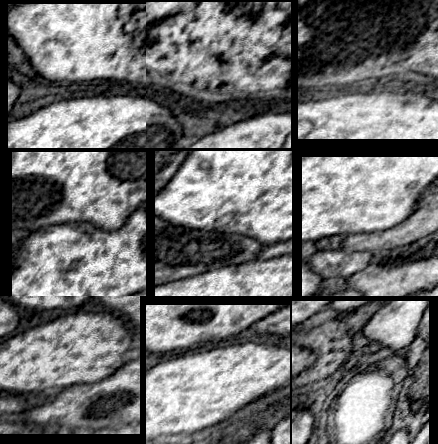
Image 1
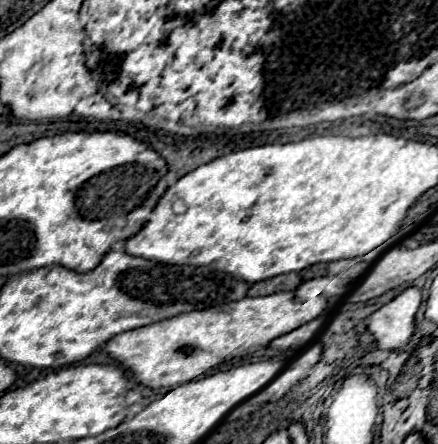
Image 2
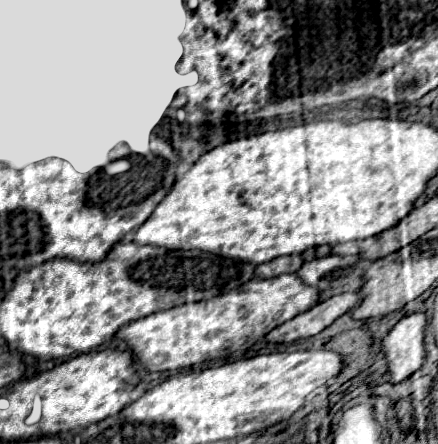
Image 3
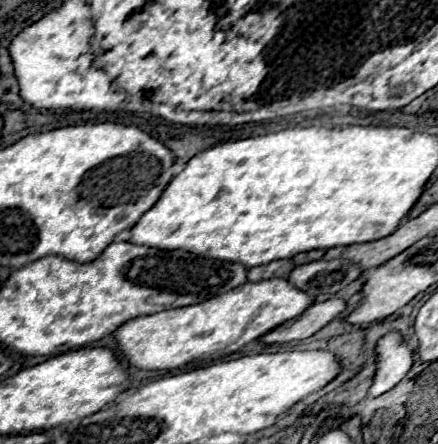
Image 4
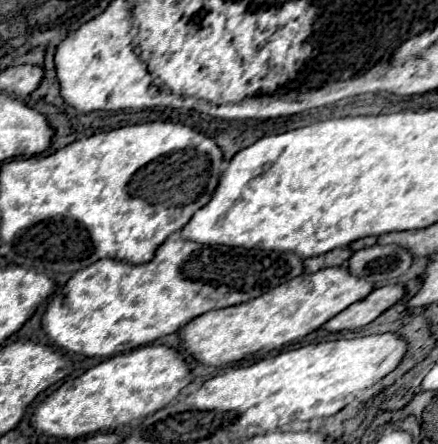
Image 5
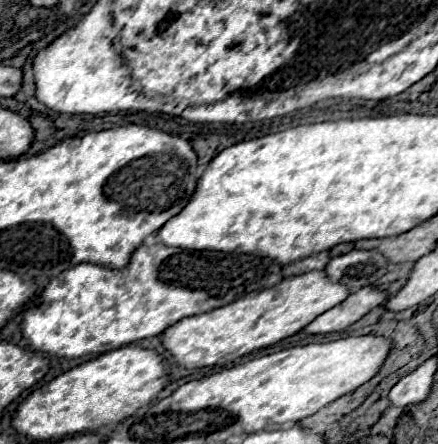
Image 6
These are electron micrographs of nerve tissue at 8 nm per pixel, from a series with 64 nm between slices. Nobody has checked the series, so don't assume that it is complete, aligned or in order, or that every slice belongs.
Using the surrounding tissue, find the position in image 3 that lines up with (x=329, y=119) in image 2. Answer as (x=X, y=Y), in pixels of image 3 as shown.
(x=327, y=105)

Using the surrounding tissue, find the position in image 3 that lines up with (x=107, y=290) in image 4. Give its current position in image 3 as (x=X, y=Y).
(x=125, y=291)

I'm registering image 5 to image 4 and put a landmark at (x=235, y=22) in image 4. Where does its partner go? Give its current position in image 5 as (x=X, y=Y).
(x=270, y=14)

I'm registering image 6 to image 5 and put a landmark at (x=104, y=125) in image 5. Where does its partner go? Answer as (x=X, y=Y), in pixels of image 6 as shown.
(x=76, y=127)

